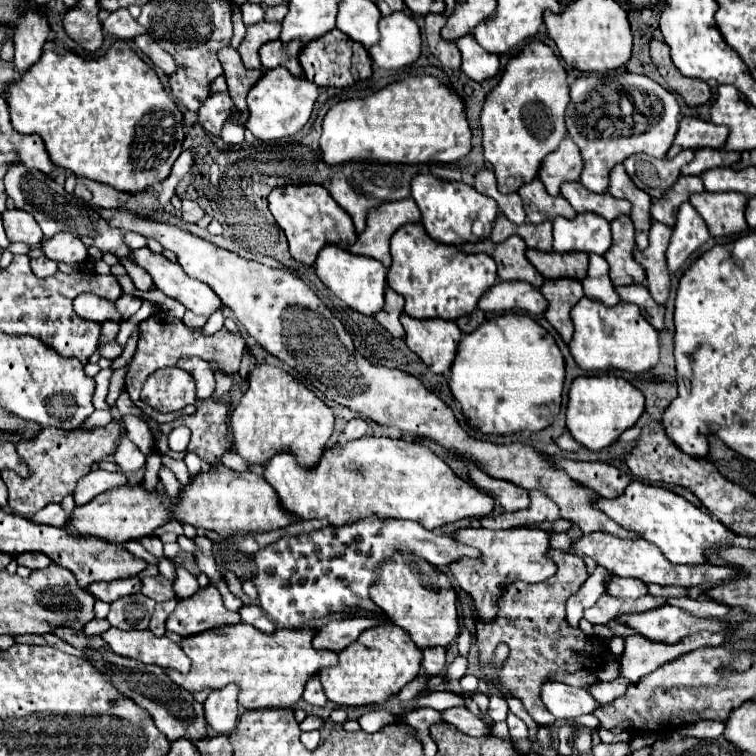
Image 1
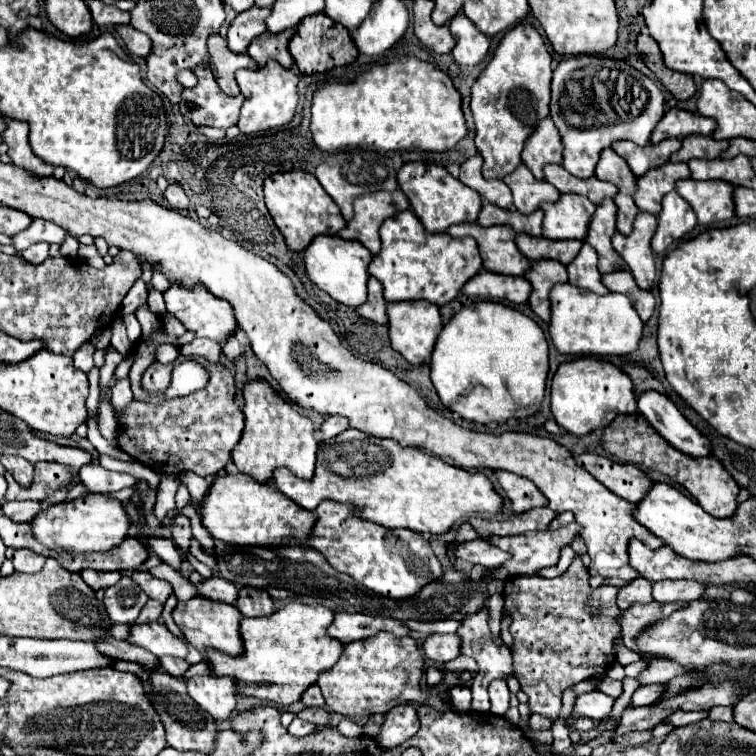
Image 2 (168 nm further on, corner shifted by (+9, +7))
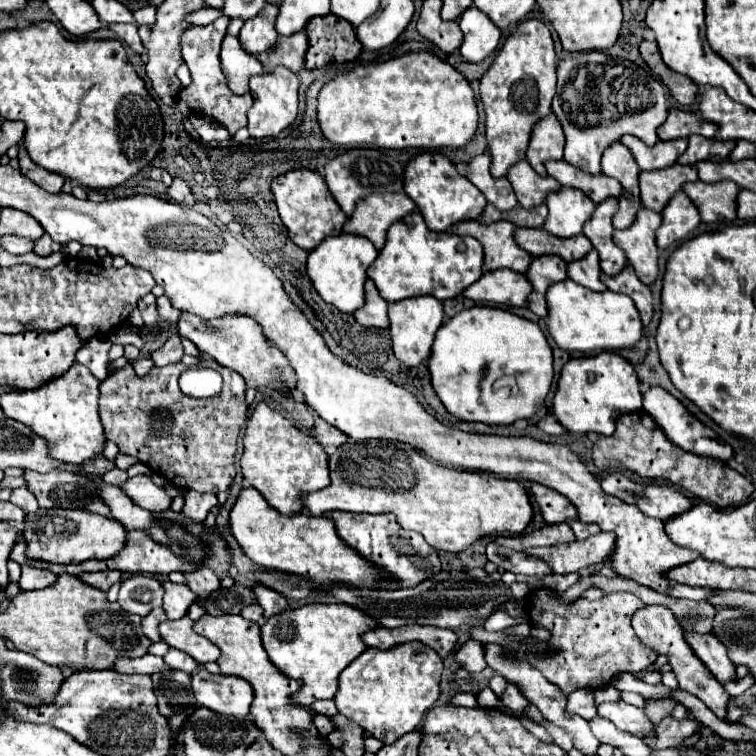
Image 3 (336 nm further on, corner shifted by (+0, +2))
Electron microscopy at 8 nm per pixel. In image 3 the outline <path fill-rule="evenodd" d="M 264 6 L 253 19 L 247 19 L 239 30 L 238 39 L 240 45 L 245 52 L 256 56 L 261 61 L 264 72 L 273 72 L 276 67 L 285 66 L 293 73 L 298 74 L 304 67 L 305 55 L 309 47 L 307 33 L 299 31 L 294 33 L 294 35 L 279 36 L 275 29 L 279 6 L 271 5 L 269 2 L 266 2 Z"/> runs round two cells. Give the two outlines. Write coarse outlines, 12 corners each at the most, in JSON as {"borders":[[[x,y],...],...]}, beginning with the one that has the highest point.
{"borders":[[[269,2],[239,30],[241,47],[253,56],[280,37],[279,6]],[[307,33],[280,36],[257,54],[266,73],[285,66],[298,74],[304,67]]]}

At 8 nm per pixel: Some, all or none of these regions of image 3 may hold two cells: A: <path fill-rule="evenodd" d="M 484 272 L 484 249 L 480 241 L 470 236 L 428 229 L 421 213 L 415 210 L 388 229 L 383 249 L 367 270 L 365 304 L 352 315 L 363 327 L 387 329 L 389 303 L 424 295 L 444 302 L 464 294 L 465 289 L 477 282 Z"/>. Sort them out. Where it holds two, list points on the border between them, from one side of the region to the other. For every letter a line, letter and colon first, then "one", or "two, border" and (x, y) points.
A: two, border (368, 279), (370, 278), (373, 281), (378, 293), (388, 303)

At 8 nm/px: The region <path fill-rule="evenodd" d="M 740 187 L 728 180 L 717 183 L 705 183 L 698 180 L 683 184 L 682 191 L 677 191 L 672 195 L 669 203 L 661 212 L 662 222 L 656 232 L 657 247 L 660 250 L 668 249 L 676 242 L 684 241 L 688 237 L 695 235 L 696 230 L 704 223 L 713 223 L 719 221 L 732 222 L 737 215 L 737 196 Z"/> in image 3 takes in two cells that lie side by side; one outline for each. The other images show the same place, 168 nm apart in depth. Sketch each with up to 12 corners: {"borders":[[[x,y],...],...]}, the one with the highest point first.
{"borders":[[[728,180],[683,184],[704,223],[732,222],[740,187]],[[683,190],[672,195],[656,232],[660,250],[695,235],[699,210]]]}

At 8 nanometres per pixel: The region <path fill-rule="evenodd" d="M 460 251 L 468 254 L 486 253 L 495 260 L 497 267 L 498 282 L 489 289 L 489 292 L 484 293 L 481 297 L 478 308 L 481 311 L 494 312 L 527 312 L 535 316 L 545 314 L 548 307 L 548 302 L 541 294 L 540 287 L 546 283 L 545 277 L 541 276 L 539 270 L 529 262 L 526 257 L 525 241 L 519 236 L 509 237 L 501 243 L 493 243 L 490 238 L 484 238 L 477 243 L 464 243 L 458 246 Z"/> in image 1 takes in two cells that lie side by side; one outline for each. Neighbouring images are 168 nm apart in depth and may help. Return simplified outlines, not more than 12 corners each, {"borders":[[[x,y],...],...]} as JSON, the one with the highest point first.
{"borders":[[[519,236],[501,243],[484,238],[458,249],[489,255],[498,281],[525,281],[537,289],[545,277],[526,257]],[[498,281],[481,311],[545,314],[541,290],[525,281]]]}

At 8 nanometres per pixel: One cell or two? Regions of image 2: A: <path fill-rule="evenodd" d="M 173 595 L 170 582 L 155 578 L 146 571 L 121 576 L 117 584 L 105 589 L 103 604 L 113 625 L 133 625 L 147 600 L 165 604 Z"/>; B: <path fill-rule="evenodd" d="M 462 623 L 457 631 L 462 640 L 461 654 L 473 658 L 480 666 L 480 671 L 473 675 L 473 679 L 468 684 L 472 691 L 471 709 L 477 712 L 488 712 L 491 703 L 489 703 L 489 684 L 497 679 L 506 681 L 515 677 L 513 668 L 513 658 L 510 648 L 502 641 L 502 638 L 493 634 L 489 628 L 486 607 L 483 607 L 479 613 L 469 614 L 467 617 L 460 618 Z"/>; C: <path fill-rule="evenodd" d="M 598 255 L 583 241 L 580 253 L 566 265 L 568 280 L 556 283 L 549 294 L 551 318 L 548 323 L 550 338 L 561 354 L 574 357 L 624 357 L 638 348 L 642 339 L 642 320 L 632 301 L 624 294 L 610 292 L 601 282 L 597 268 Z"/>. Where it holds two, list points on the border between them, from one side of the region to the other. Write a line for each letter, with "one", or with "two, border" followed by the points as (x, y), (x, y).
A: two, border (131, 575), (139, 587), (149, 598)
B: one
C: two, border (567, 281), (598, 294), (608, 293)

